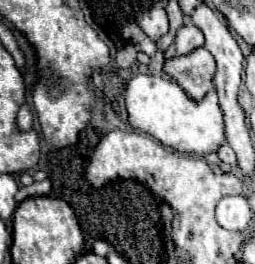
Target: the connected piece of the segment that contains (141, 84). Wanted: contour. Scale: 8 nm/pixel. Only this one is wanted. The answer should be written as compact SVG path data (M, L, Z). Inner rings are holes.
M135 75L127 85L127 111L133 129L153 135L163 145L189 155L217 153L225 141L223 111L217 103L217 93L211 89L203 101L191 101L187 93L171 79L153 75Z

